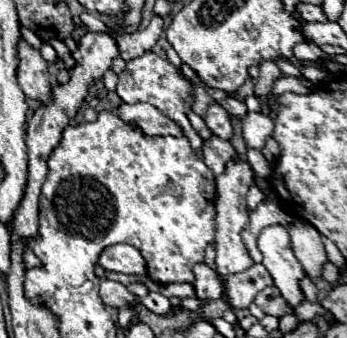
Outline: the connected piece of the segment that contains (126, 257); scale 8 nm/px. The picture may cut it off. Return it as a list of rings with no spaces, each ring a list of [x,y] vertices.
[[[127,243],[107,247],[99,257],[99,265],[107,271],[129,273],[129,275],[147,271],[147,263],[145,263],[143,255],[133,245],[127,245]]]

